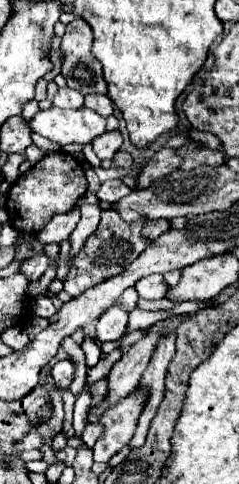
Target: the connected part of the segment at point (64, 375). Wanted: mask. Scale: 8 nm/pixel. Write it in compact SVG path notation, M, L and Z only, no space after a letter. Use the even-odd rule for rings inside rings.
M70 357L60 359L60 361L54 363L50 373L52 373L58 387L70 387L70 383L74 381L74 375L76 375L76 363Z

